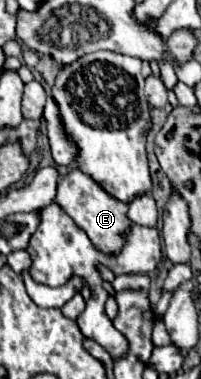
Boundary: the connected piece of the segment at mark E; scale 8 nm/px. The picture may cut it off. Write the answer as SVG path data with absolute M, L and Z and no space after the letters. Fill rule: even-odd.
M80 168L70 170L66 176L58 180L58 196L54 200L92 240L92 244L102 252L118 252L124 244L122 234L130 228L128 220L128 204L106 194L90 176L86 176Z

